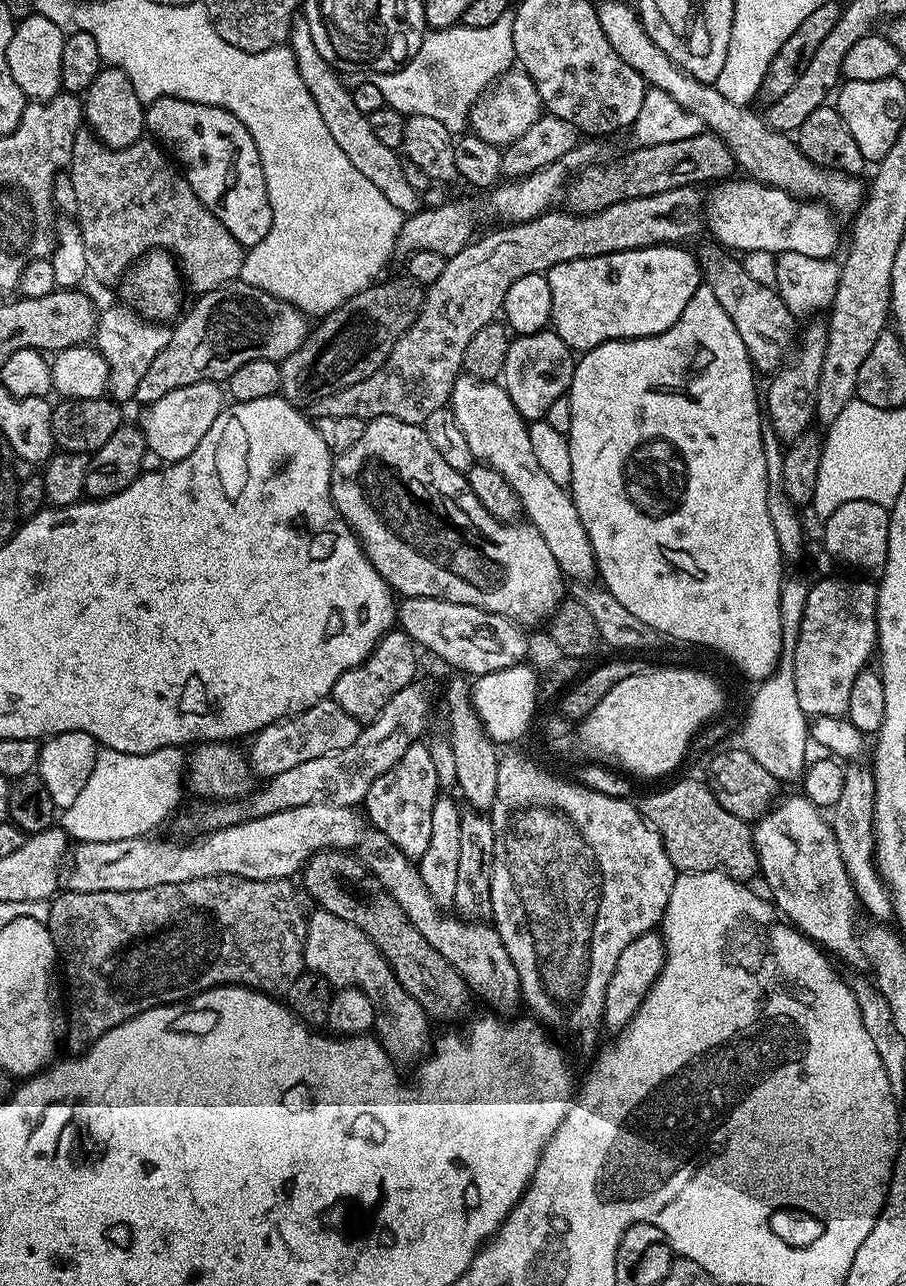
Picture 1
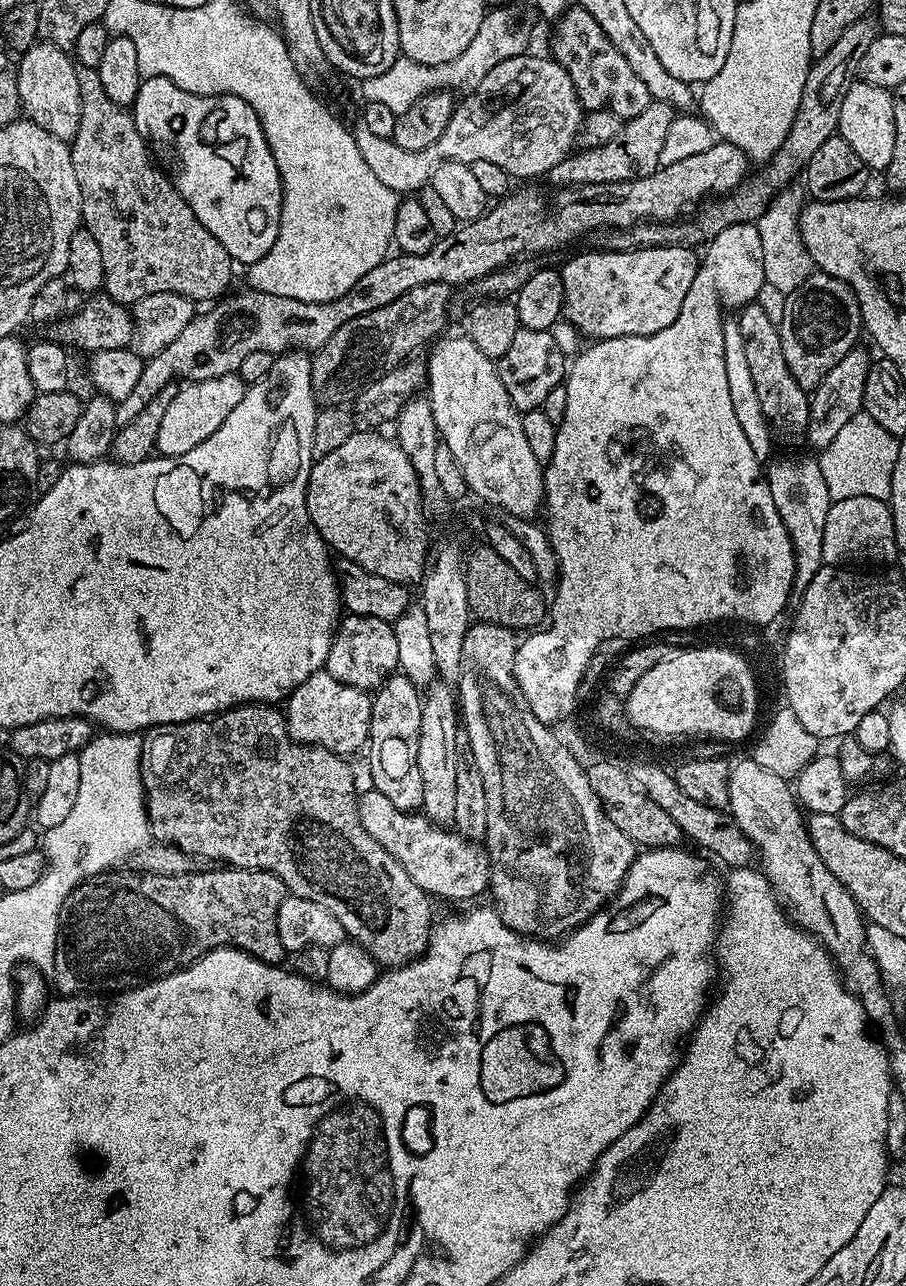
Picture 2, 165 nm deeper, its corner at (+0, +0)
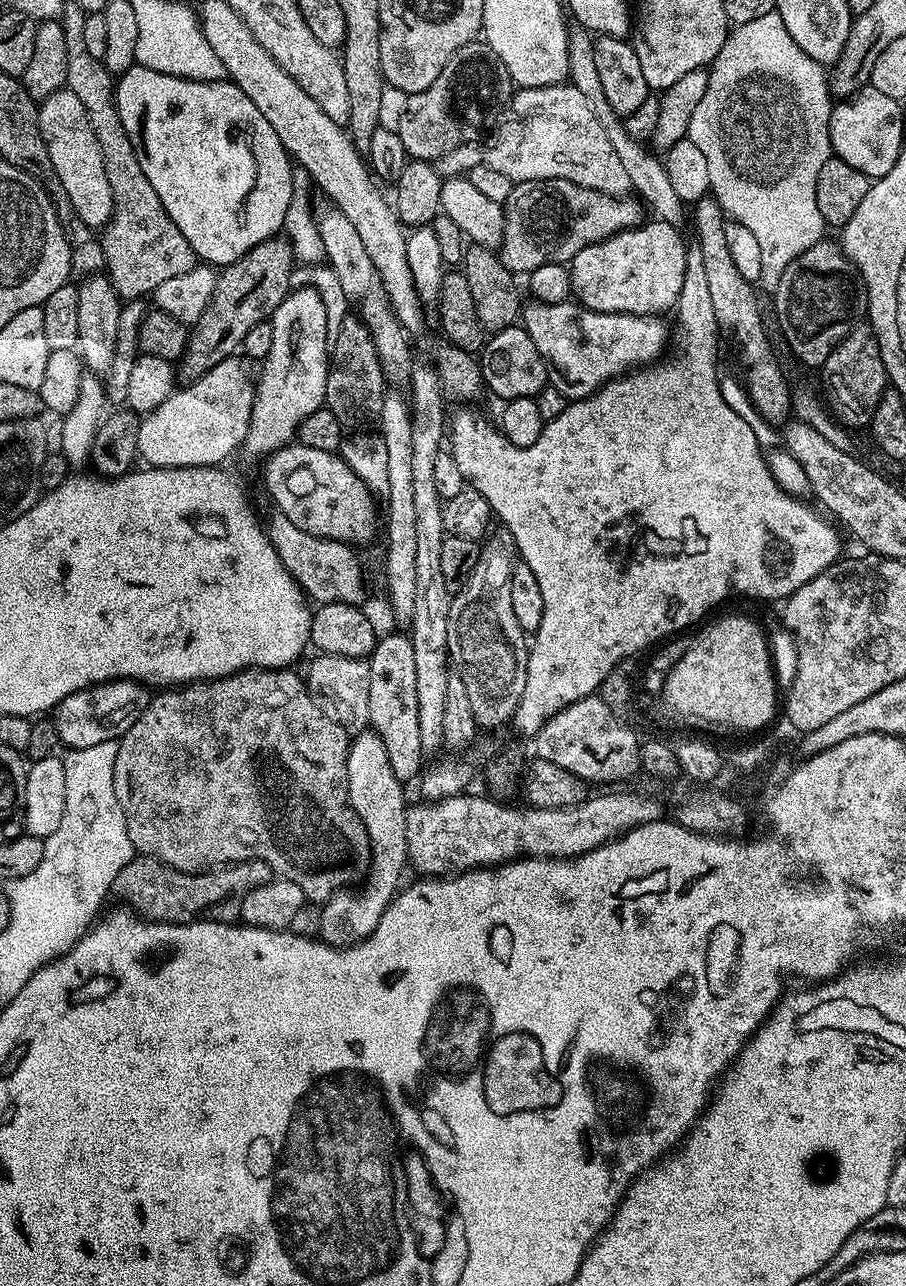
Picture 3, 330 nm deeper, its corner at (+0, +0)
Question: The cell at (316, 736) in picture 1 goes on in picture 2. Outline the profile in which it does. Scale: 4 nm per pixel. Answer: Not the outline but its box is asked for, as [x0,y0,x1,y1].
[286,672,372,754]

